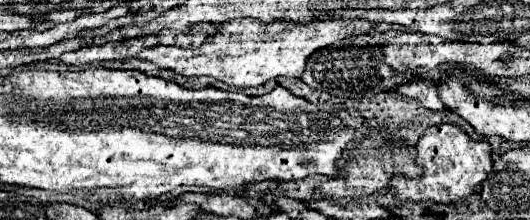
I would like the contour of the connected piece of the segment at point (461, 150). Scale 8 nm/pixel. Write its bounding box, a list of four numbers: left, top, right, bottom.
[391,124,493,204]

